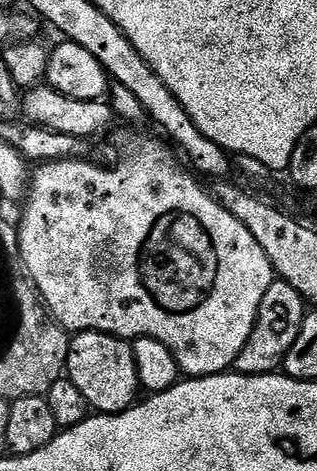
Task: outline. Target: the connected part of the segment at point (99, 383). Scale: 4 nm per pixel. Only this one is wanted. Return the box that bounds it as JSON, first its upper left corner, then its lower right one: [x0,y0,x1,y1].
[65,331,141,415]

